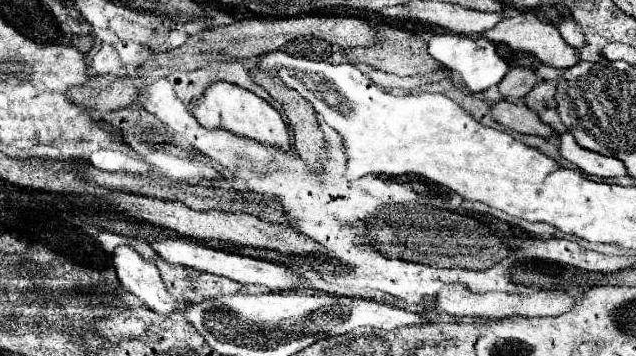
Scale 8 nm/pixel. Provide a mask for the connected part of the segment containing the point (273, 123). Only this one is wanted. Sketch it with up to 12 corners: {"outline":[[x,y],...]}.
{"outline":[[225,82],[193,110],[207,130],[293,154],[281,114]]}

